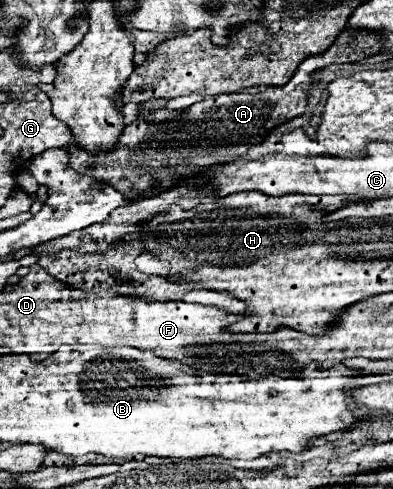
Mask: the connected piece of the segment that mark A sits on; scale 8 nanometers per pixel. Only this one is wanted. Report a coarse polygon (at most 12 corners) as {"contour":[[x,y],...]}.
{"contour":[[343,30],[285,86],[135,120],[115,150],[69,164],[125,194],[229,162],[305,112],[315,70],[377,54]]}

